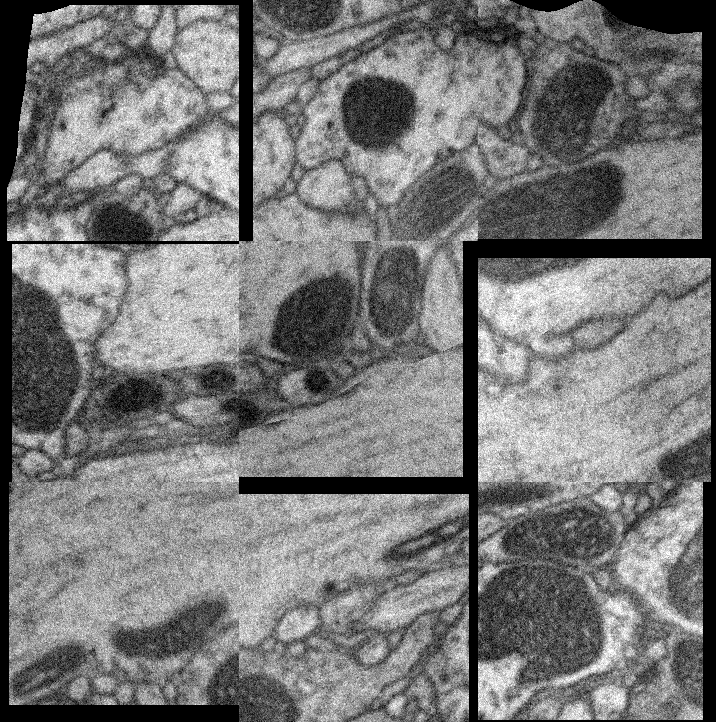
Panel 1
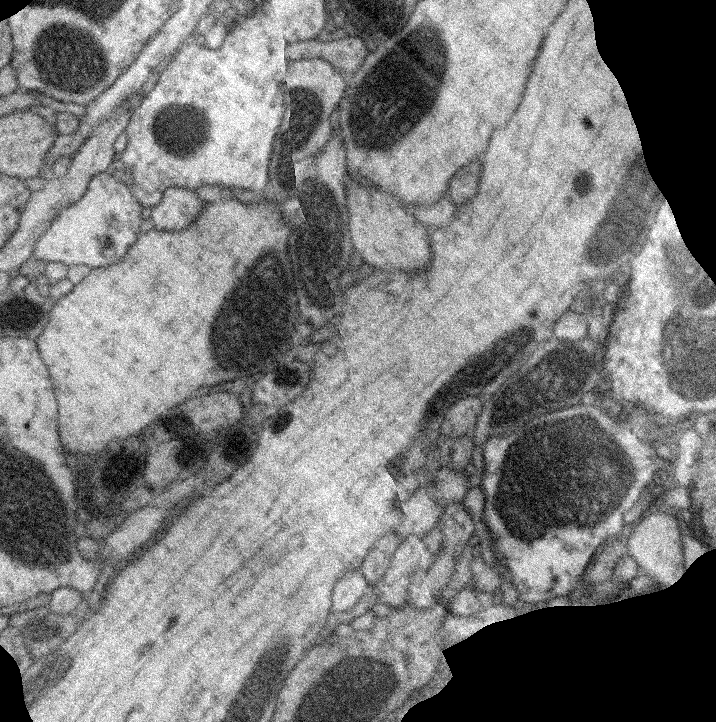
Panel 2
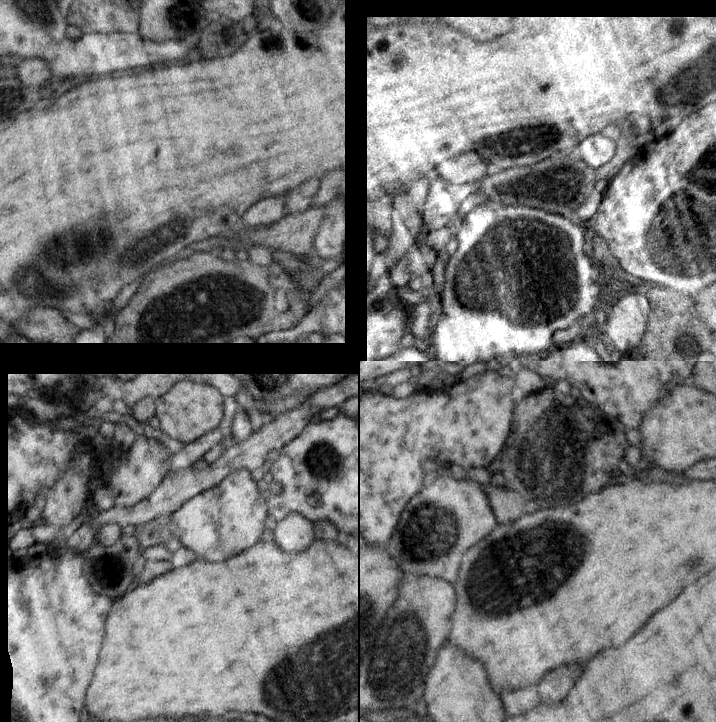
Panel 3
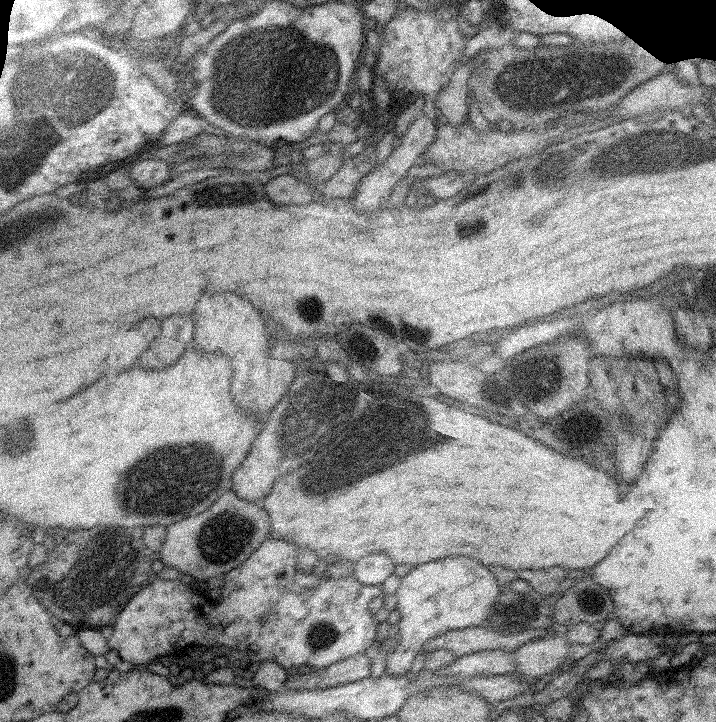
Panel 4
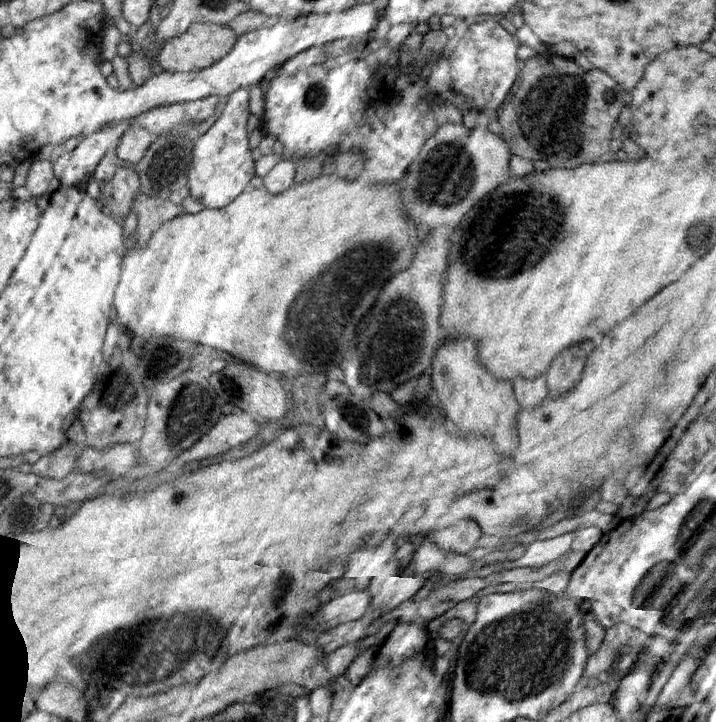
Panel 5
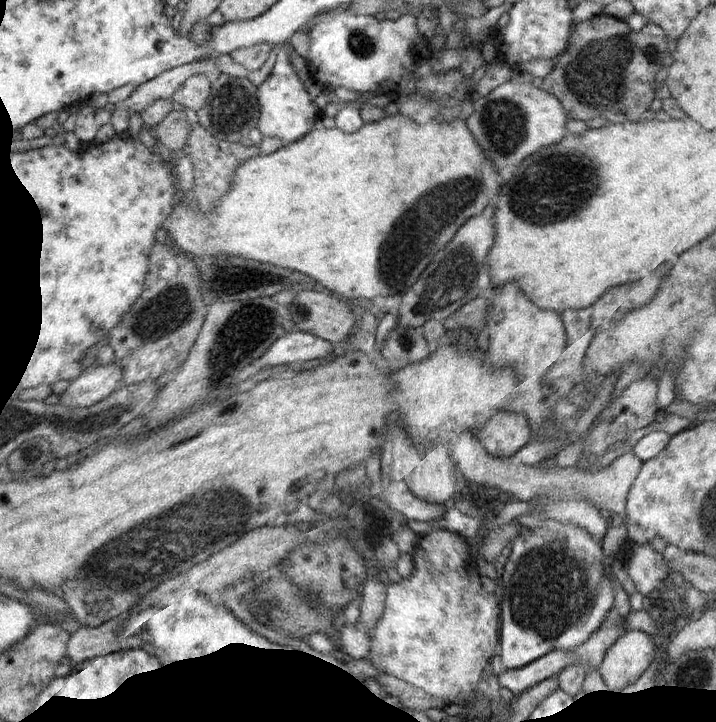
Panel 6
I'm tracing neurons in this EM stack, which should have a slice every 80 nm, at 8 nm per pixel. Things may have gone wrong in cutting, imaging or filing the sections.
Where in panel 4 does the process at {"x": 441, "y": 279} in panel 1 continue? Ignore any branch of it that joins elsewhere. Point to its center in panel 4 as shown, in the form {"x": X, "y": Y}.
{"x": 235, "y": 340}

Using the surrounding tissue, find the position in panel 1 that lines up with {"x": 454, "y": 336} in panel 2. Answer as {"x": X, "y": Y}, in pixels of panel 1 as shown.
{"x": 520, "y": 469}

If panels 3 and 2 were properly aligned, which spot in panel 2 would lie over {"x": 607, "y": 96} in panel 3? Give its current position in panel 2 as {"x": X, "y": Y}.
{"x": 550, "y": 278}

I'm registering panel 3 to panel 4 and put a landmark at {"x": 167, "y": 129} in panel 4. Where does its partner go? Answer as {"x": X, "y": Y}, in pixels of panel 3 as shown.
{"x": 590, "y": 204}

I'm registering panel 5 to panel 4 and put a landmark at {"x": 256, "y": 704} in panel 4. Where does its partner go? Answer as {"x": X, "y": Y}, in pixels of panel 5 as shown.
{"x": 365, "y": 17}

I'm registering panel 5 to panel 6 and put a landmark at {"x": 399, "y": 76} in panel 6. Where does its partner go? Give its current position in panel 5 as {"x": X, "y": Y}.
{"x": 342, "y": 123}

